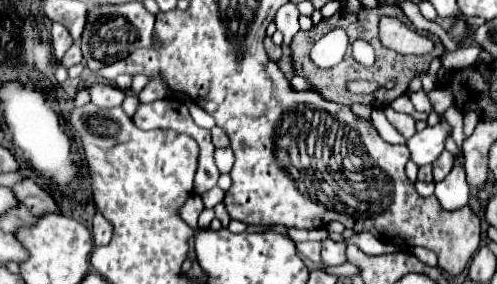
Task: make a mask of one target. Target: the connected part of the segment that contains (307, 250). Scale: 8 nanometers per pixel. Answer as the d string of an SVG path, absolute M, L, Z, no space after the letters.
M303 242L303 244L299 244L299 246L297 246L297 250L299 250L305 258L309 258L311 262L321 264L321 258L319 258L319 252L321 252L321 242Z

